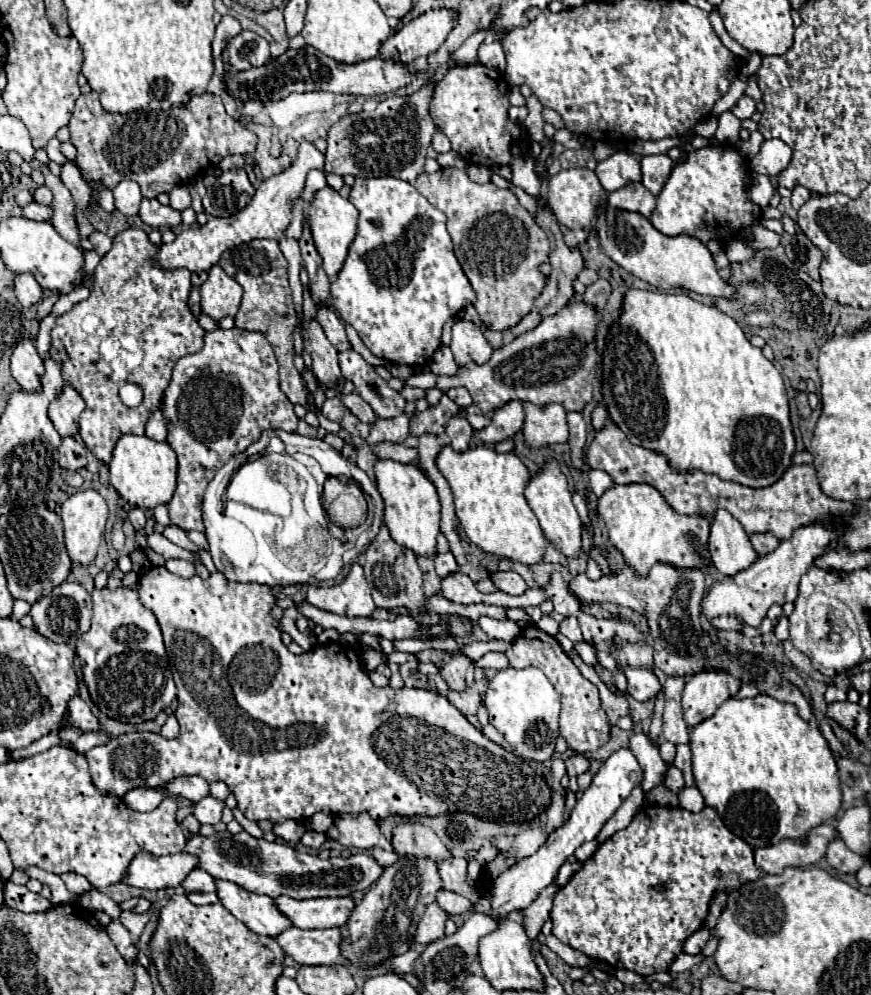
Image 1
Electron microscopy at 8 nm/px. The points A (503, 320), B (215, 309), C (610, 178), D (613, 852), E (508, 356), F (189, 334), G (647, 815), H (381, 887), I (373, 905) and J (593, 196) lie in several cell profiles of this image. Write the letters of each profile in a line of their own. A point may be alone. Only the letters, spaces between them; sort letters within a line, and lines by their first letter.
A
B
C
D G
E
F
H I
J

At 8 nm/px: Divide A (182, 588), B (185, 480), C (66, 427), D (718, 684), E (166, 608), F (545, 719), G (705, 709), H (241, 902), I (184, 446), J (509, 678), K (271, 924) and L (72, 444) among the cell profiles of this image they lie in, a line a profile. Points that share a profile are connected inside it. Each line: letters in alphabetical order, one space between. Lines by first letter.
A E
B I
C
D G
F J
H K
L

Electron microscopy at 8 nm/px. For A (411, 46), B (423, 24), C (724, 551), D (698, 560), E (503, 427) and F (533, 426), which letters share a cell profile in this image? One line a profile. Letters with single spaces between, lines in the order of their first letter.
A B
C
D
E
F

